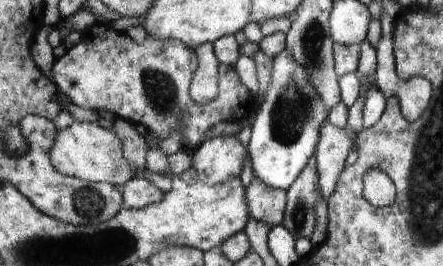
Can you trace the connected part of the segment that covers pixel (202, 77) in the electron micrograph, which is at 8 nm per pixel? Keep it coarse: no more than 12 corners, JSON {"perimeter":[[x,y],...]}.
{"perimeter":[[212,43],[194,50],[199,65],[190,94],[197,105],[217,97],[219,63]]}

